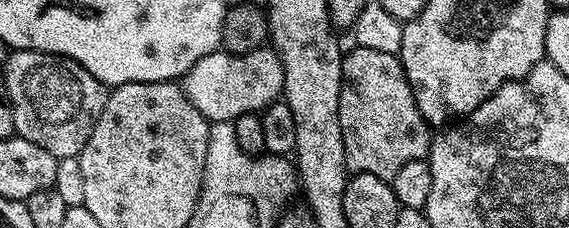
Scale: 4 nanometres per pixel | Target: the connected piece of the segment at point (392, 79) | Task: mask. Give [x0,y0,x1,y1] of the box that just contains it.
[338,45,433,181]

